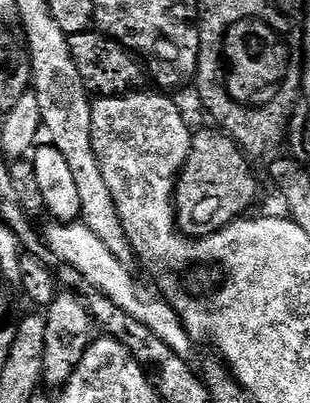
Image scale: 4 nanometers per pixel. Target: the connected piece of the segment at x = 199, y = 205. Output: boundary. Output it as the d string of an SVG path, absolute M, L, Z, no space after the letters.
M212 129L193 134L193 151L177 175L177 228L186 238L206 238L219 232L242 217L257 198L257 178L249 167L250 159L228 134Z

